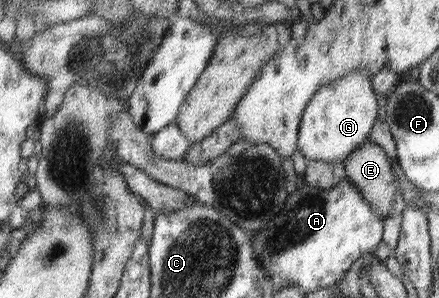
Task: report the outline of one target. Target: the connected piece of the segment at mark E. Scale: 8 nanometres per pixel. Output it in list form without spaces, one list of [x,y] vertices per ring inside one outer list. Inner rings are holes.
[[[367,142],[344,162],[346,178],[354,184],[376,214],[386,220],[394,208],[397,180],[388,152],[376,142]]]

